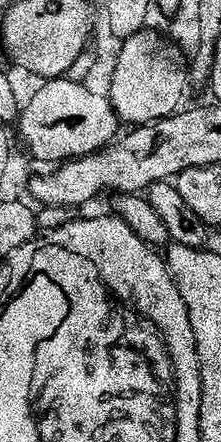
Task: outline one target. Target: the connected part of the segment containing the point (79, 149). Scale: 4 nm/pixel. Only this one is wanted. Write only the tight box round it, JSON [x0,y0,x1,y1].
[18,79,122,163]

